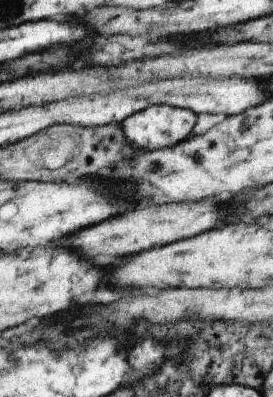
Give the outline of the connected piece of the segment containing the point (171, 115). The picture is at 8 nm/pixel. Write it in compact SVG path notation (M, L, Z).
M149 106L141 112L130 114L120 123L126 140L143 150L167 148L189 138L196 114L171 106Z

